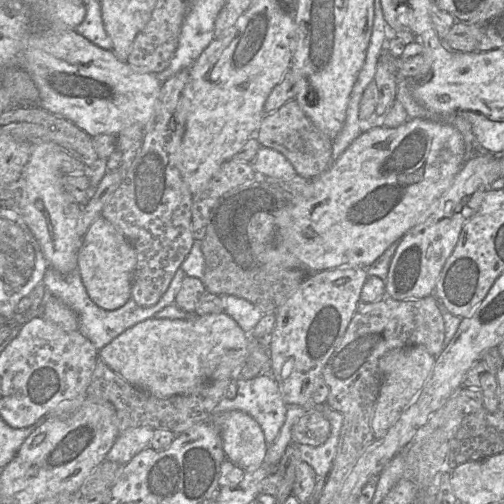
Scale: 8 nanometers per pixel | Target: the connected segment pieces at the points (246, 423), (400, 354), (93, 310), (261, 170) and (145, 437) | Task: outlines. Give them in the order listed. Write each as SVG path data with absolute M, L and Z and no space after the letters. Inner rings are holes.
M240 410L214 414L210 421L218 428L226 458L244 470L264 464L268 444L258 422Z
M422 345L396 348L387 352L379 360L382 383L372 419L375 439L382 438L395 424L404 409L412 403L428 380L436 357Z
M48 266L44 275L43 284L48 295L55 296L75 312L79 321L78 330L93 343L98 351L100 351L125 330L144 320L154 318L155 314L161 311L164 307L174 304L185 277L185 272L182 270L182 268L179 268L176 271L167 291L153 306L140 306L134 301L133 298L130 298L125 305L116 310L105 310L93 302L87 293L78 270L68 274L62 274L51 266Z
M261 146L251 163L258 176L263 178L291 179L297 175L289 160L279 151Z
M140 426L129 428L120 433L115 443L108 451L106 460L125 465L135 455L147 447L154 435L154 428L150 426Z

